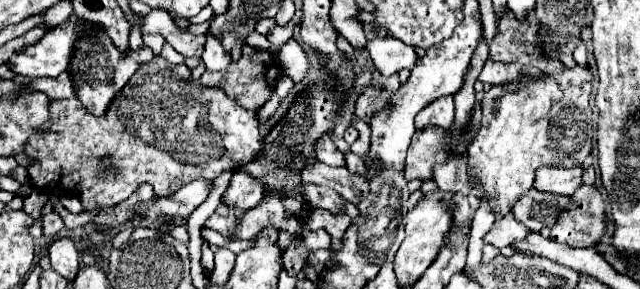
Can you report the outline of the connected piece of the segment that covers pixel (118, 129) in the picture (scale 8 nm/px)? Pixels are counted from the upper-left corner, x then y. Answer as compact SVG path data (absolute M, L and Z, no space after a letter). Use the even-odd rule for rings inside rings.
M154 57L150 63L144 63L112 99L108 113L102 115L102 125L98 125L98 117L90 115L74 97L52 101L46 133L32 135L26 141L24 153L34 161L28 165L28 175L36 189L48 193L48 183L60 183L66 193L72 193L82 201L84 209L94 209L112 207L124 201L142 183L152 185L158 197L170 197L198 177L214 181L222 171L254 161L254 157L262 153L262 135L258 133L254 111L242 109L236 101L230 101L222 89L210 89L198 79L192 79L186 65L170 65L162 57ZM104 157L110 157L110 165L102 163ZM104 171L106 177L102 179L100 173Z

